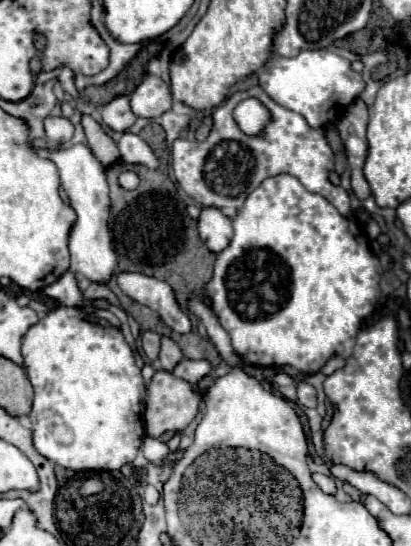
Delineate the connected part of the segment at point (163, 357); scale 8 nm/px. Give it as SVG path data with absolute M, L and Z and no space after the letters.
M162 336L162 342L160 342L160 364L162 364L162 368L164 370L168 370L168 372L172 372L172 368L182 360L184 356L182 356L182 350L178 348L178 344L172 340L172 338L168 338L168 336Z

